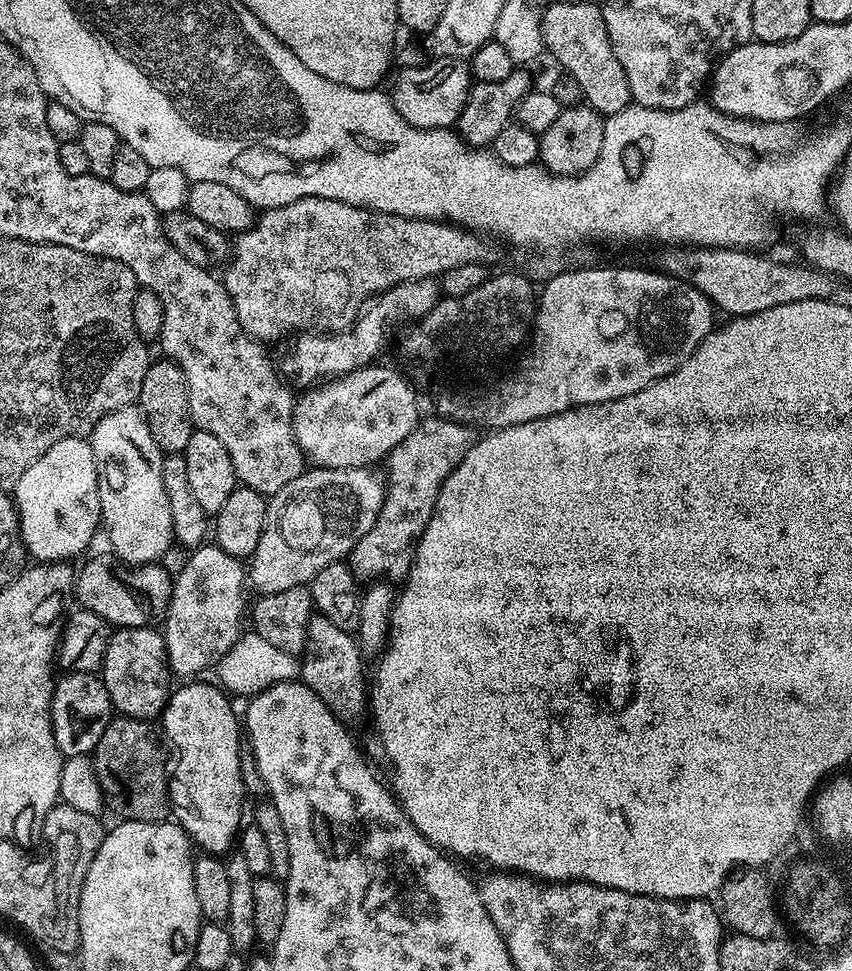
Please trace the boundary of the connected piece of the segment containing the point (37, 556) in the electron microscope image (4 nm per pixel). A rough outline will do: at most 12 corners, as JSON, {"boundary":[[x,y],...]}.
{"boundary":[[83,436],[54,442],[14,501],[36,562],[68,562],[101,527]]}

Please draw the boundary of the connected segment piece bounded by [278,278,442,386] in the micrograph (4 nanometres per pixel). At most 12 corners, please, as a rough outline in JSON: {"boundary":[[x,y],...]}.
{"boundary":[[435,279],[379,293],[351,328],[297,335],[278,372],[289,385],[367,368],[388,324],[430,314]]}

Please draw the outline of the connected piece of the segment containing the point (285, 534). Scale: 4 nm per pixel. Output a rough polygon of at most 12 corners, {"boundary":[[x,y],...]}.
{"boundary":[[312,466],[267,497],[260,596],[305,587],[376,525],[385,477]]}

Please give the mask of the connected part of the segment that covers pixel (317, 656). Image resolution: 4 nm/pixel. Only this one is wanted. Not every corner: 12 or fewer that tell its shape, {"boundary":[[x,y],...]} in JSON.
{"boundary":[[328,616],[307,626],[301,681],[337,717],[368,706],[357,639]]}

